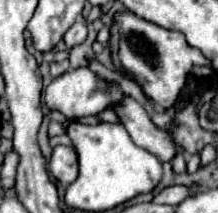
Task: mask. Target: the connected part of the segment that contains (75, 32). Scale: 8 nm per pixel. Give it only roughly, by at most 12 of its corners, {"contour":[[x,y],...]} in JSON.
{"contour":[[83,18],[65,32],[67,48],[83,44],[87,38],[87,24]]}

